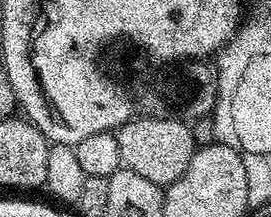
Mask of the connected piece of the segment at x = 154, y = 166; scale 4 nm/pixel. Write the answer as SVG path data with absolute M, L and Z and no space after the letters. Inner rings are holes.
M133 117L115 131L121 161L123 166L133 169L133 173L167 189L173 181L177 181L177 177L181 177L181 173L185 173L185 169L189 169L197 144L190 126L183 119L146 118Z

